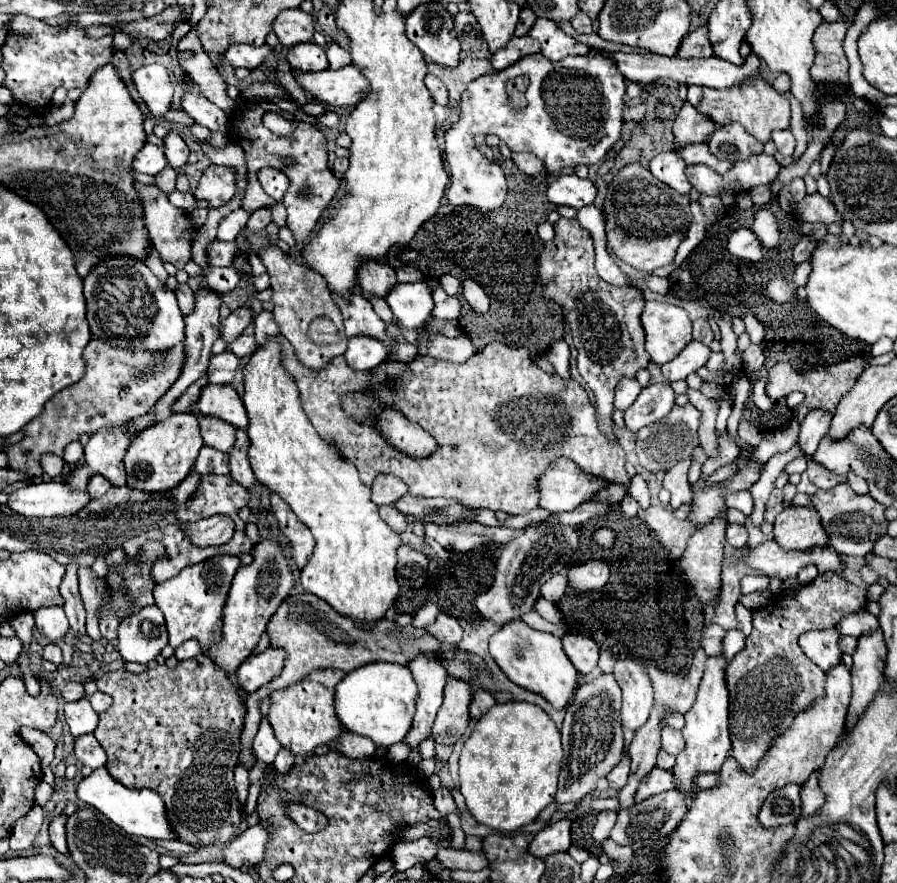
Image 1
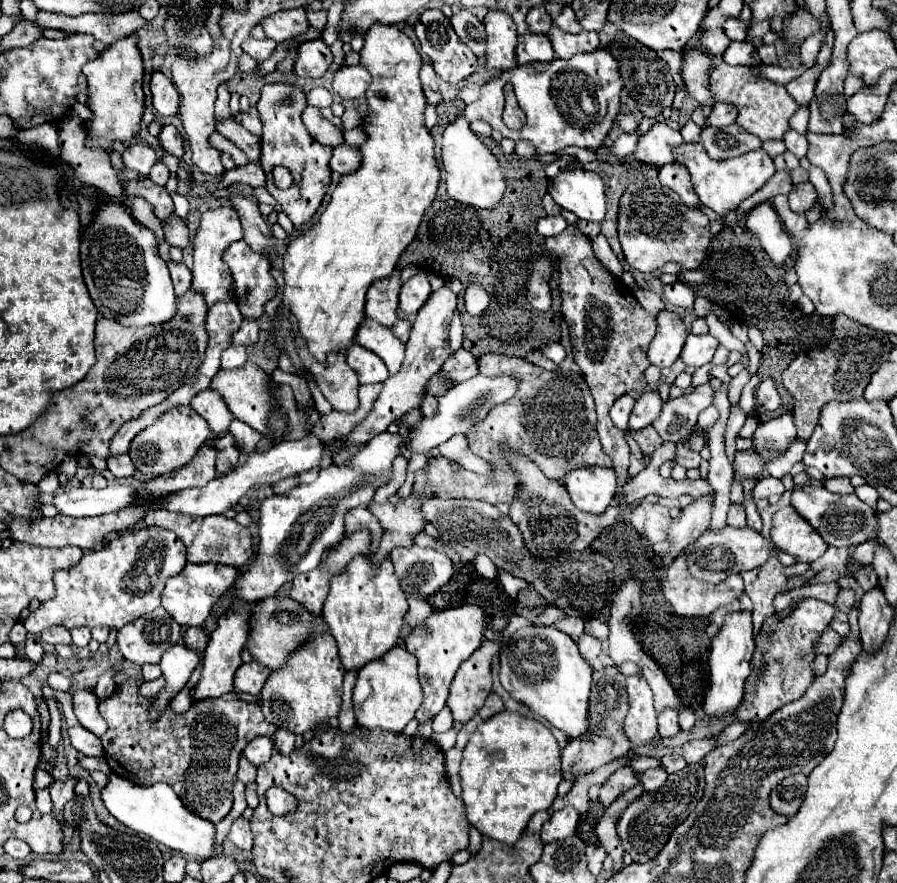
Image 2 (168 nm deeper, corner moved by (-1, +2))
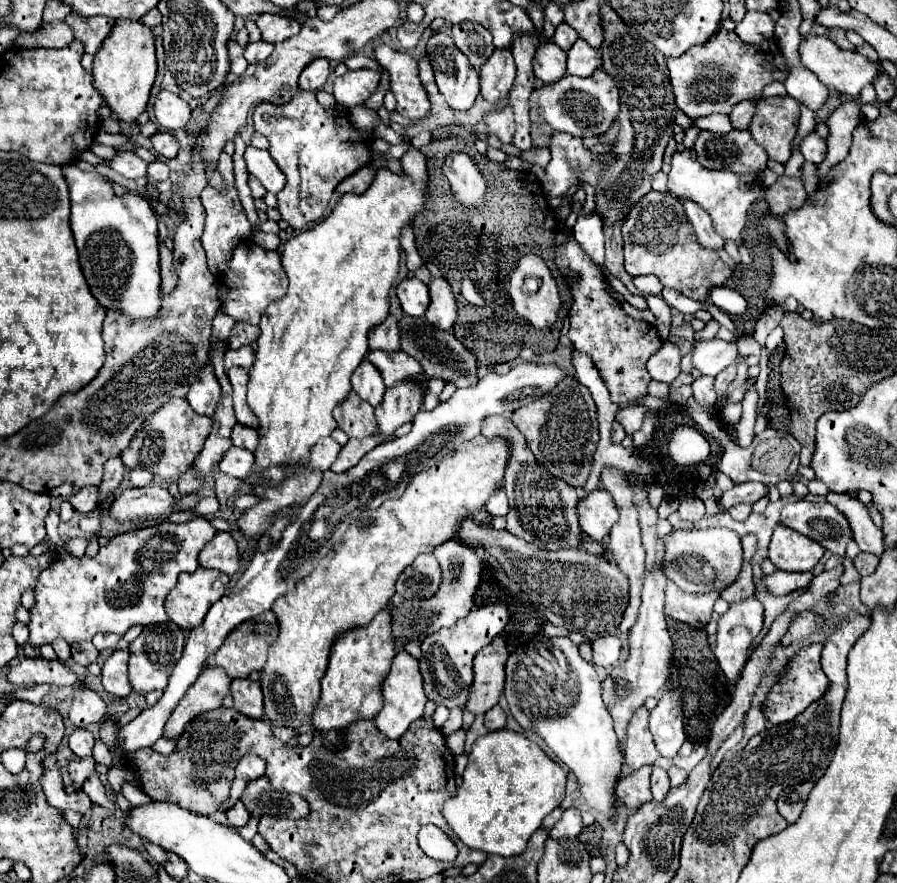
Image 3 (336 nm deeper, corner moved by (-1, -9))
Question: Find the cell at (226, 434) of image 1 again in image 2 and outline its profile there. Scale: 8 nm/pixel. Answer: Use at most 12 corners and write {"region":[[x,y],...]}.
{"region":[[205,389],[191,407],[213,433],[225,433],[233,421],[223,397]]}

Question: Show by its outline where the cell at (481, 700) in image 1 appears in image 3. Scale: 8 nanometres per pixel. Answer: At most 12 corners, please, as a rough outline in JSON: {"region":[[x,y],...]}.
{"region":[[493,706],[485,714],[487,730],[505,728],[505,712]]}

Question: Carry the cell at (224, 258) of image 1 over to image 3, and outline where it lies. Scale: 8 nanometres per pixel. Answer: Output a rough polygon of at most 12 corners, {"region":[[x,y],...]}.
{"region":[[235,248],[219,286],[221,310],[257,326],[283,298],[279,252]]}

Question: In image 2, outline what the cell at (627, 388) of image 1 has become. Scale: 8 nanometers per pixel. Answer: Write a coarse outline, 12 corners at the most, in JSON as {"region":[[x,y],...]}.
{"region":[[623,395],[611,407],[611,421],[621,431],[629,429],[629,413],[635,405]]}

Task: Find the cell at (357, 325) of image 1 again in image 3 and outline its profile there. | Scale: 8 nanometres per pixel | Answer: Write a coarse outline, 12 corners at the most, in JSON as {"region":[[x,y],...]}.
{"region":[[369,350],[367,360],[385,386],[413,376],[423,380],[421,364],[403,350]]}

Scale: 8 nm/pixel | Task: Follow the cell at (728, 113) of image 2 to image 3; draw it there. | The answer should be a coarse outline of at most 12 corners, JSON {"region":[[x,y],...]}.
{"region":[[751,100],[735,104],[729,114],[735,130],[749,126],[755,108]]}

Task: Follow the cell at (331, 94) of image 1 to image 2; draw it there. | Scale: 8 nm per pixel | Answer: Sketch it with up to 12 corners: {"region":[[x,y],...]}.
{"region":[[361,65],[341,67],[333,91],[343,99],[359,99],[371,85]]}

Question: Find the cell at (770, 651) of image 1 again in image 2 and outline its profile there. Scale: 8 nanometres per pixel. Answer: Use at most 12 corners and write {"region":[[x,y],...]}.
{"region":[[803,599],[757,635],[737,719],[761,723],[815,679],[815,641],[839,611]]}

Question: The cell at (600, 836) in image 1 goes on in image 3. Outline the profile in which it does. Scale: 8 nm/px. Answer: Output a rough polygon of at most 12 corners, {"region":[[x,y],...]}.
{"region":[[651,766],[623,776],[615,786],[617,800],[629,808],[653,800]]}

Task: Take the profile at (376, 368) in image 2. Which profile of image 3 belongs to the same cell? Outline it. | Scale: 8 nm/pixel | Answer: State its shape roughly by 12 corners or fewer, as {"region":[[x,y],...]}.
{"region":[[363,360],[351,376],[353,390],[371,406],[385,384],[379,370]]}

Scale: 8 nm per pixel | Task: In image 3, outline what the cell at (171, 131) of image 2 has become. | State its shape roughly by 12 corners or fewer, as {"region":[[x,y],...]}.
{"region":[[157,132],[153,150],[171,160],[179,152],[173,132]]}

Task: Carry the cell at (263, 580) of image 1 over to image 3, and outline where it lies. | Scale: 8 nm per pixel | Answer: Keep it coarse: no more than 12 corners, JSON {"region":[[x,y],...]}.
{"region":[[203,668],[167,720],[165,738],[221,708],[231,678],[223,668]]}

